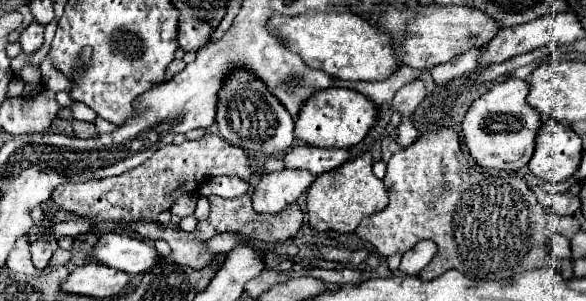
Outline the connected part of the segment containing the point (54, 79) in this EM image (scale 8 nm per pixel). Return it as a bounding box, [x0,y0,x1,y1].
[40,57,70,91]

